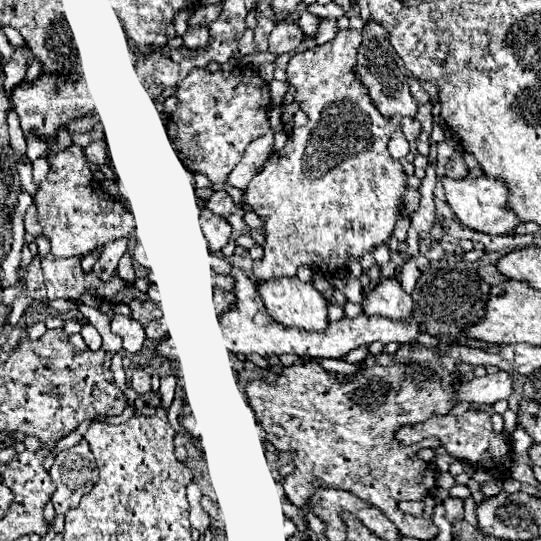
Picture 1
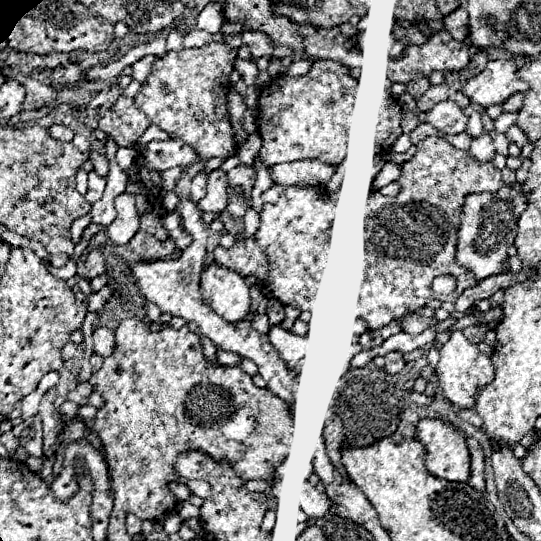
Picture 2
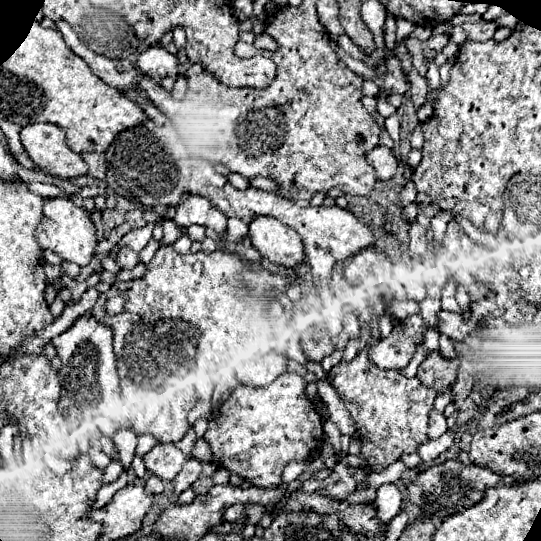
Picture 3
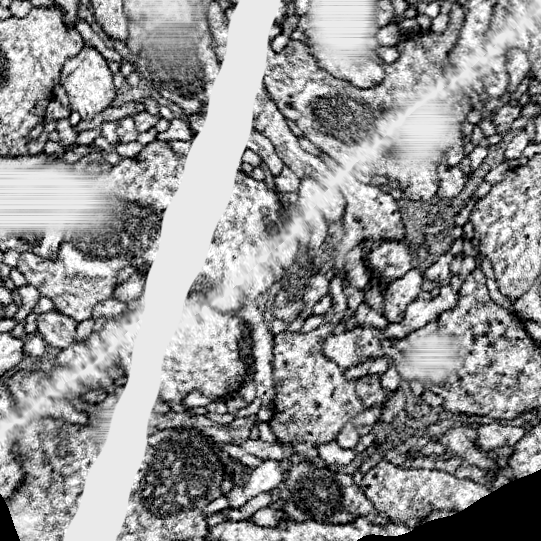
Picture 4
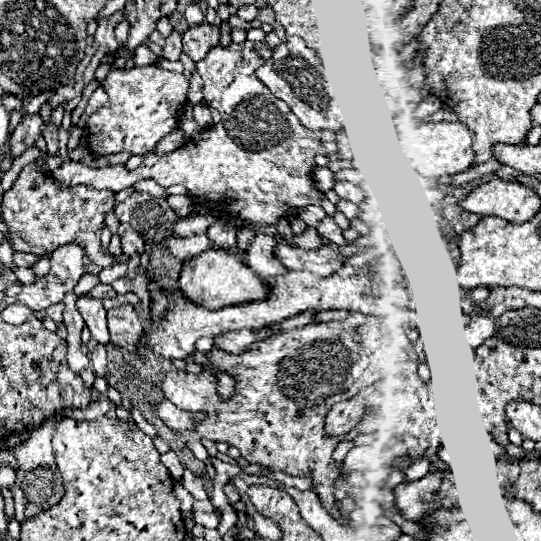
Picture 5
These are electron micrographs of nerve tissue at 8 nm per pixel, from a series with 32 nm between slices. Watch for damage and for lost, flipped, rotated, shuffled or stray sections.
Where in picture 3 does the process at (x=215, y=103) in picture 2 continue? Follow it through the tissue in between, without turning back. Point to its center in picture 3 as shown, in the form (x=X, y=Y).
(x=391, y=410)

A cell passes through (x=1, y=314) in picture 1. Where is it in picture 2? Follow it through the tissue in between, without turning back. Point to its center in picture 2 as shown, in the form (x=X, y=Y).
(x=39, y=96)

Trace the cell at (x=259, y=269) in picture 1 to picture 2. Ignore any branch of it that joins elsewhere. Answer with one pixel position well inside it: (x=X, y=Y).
(x=370, y=257)

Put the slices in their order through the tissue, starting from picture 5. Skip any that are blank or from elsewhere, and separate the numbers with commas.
5, 4, 3, 2, 1

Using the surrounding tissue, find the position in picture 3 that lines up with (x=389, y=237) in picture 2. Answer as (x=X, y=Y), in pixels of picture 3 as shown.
(x=175, y=338)

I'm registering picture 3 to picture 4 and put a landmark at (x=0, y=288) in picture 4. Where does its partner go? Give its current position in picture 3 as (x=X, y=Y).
(x=95, y=447)

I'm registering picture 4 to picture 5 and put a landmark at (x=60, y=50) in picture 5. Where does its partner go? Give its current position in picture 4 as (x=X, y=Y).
(x=176, y=450)

